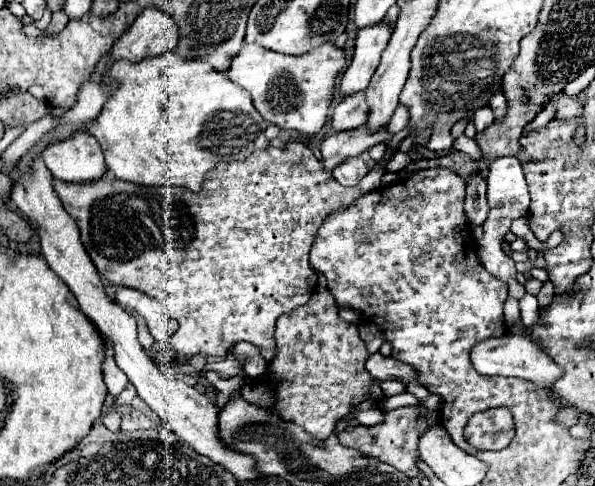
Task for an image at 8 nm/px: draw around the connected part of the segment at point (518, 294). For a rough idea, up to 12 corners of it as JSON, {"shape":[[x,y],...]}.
{"shape":[[520,162],[486,170],[490,214],[476,240],[480,261],[520,300],[514,260],[502,252],[512,220],[530,206]]}

